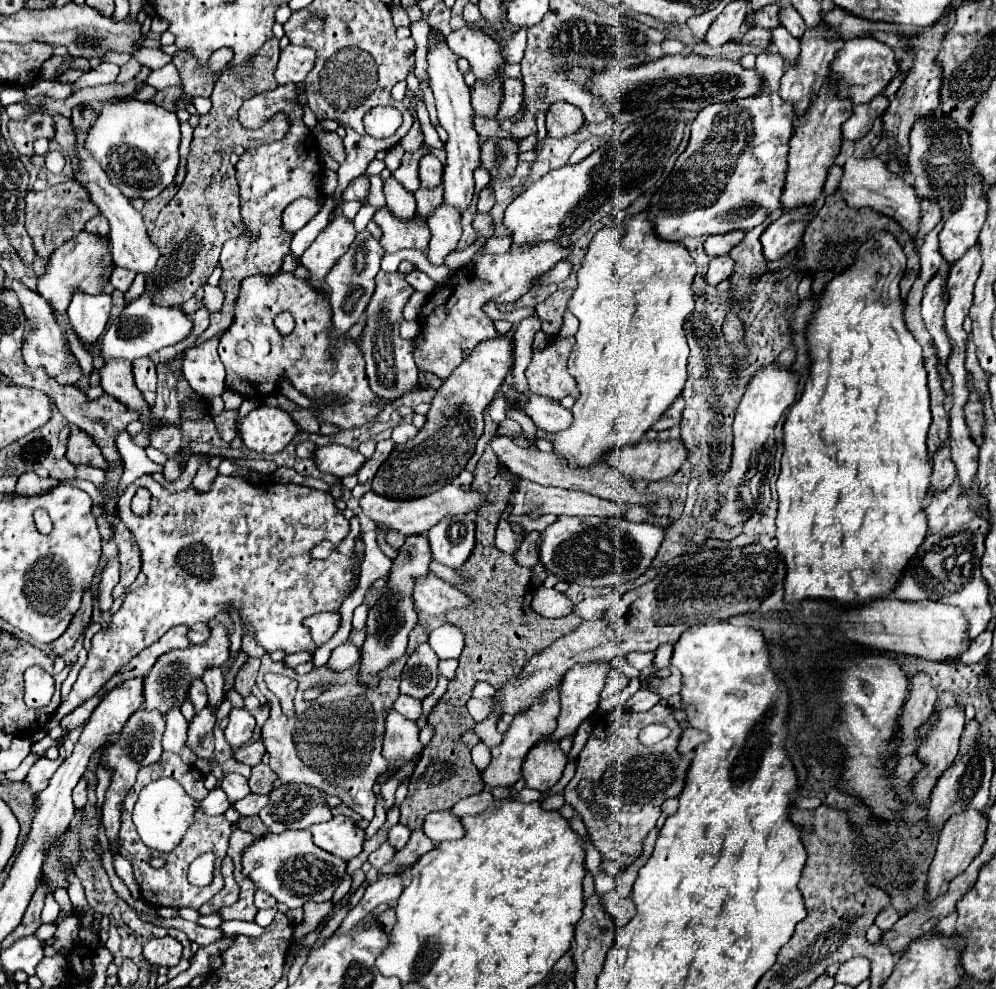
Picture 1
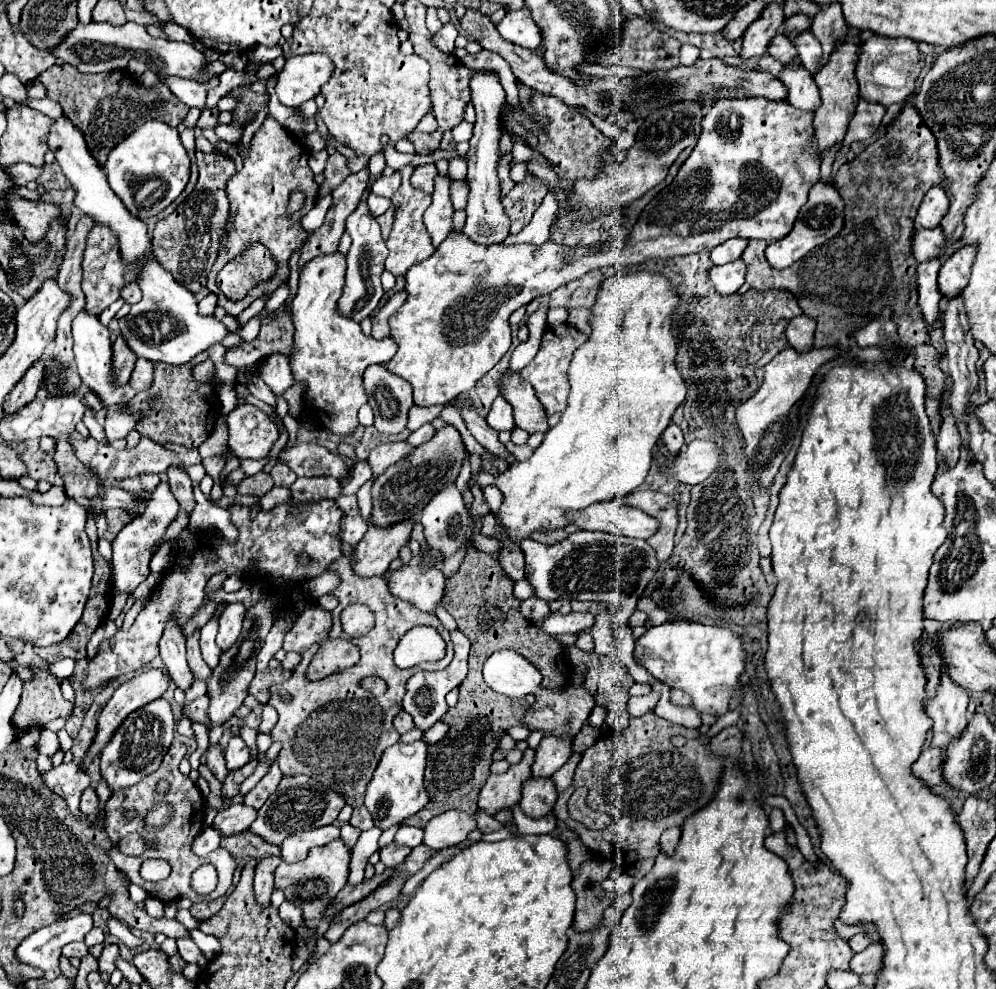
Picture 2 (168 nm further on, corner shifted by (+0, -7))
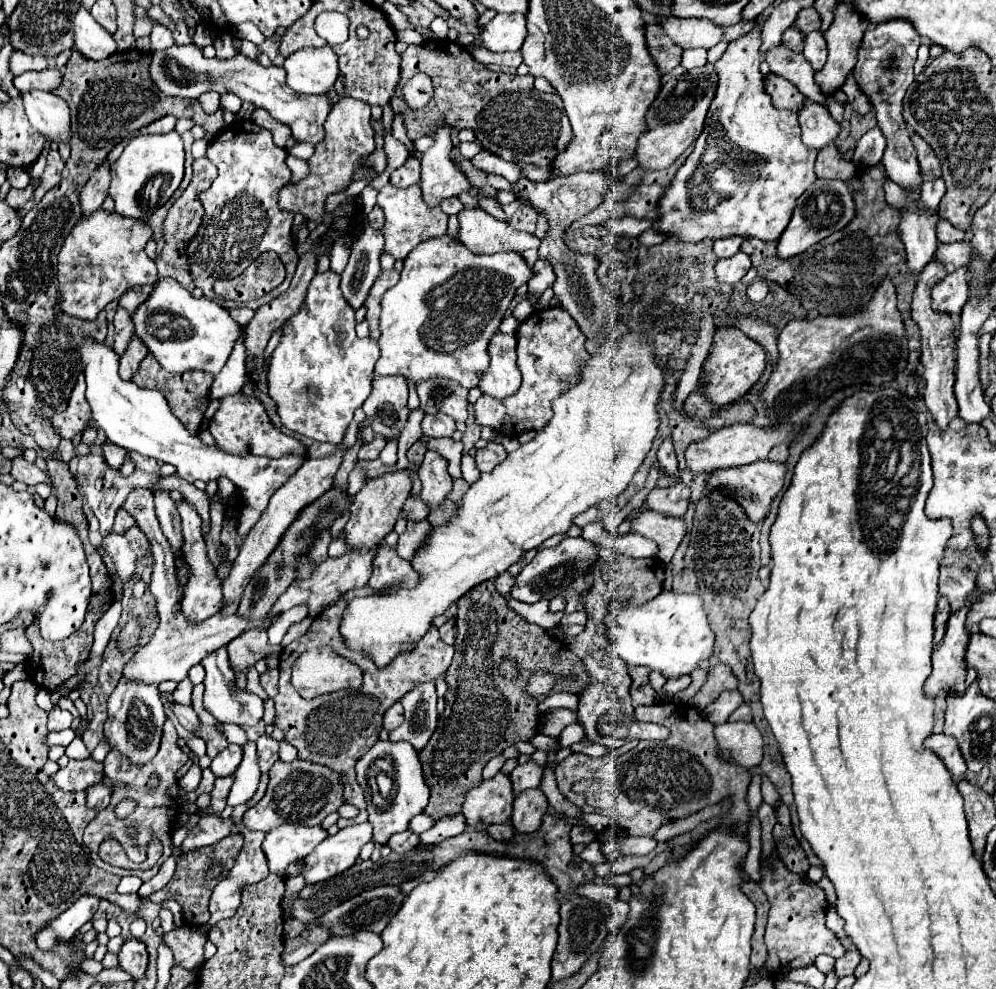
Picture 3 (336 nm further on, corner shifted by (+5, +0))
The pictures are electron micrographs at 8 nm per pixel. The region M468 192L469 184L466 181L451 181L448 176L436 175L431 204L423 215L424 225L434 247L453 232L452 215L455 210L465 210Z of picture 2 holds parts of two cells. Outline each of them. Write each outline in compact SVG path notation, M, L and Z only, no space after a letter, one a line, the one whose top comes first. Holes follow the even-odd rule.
M436 175L431 204L423 215L424 225L434 247L440 245L454 230L452 215L454 215L455 209L452 205L450 185L451 179L448 176Z
M451 181L450 195L453 208L465 210L468 201L469 184L466 181Z

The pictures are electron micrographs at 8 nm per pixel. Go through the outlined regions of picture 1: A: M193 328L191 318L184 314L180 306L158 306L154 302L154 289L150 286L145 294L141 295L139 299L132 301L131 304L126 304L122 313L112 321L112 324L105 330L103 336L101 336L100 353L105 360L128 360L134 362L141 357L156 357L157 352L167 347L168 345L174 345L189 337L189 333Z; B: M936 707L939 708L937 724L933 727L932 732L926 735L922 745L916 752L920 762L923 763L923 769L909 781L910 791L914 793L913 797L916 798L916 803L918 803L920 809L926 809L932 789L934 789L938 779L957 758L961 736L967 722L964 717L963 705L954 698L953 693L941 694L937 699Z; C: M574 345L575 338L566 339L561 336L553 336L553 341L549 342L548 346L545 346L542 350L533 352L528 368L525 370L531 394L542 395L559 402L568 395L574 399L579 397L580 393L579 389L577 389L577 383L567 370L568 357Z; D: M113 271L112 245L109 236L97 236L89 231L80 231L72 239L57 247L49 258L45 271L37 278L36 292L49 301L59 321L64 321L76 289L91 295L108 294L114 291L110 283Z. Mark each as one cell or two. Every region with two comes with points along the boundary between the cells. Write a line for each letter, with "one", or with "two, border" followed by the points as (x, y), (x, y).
A: one
B: one
C: one
D: one

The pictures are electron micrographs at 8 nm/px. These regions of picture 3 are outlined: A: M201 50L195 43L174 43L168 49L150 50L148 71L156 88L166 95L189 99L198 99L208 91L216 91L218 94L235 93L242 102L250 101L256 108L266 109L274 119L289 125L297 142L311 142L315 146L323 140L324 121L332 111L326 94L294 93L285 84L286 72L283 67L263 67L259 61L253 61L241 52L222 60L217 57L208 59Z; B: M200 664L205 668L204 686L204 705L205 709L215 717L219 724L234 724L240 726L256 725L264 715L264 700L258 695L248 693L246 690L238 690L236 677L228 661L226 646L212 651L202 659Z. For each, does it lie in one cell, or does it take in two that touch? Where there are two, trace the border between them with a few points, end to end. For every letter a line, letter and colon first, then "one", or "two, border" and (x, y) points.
A: one
B: one

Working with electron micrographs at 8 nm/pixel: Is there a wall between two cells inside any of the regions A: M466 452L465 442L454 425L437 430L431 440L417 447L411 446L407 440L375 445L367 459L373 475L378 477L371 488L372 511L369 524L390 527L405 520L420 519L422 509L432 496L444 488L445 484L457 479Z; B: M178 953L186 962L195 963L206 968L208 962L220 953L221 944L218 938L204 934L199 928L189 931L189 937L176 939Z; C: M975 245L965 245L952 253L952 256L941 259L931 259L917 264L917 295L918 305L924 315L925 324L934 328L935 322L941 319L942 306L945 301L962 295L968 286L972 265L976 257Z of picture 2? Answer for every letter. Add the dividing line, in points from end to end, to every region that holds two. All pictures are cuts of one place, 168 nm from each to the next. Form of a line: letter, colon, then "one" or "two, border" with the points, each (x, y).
A: two, border (415, 447), (411, 452), (392, 463), (377, 476)
B: two, border (188, 937), (198, 948), (209, 960)
C: two, border (942, 260), (937, 273), (936, 285), (944, 301)

